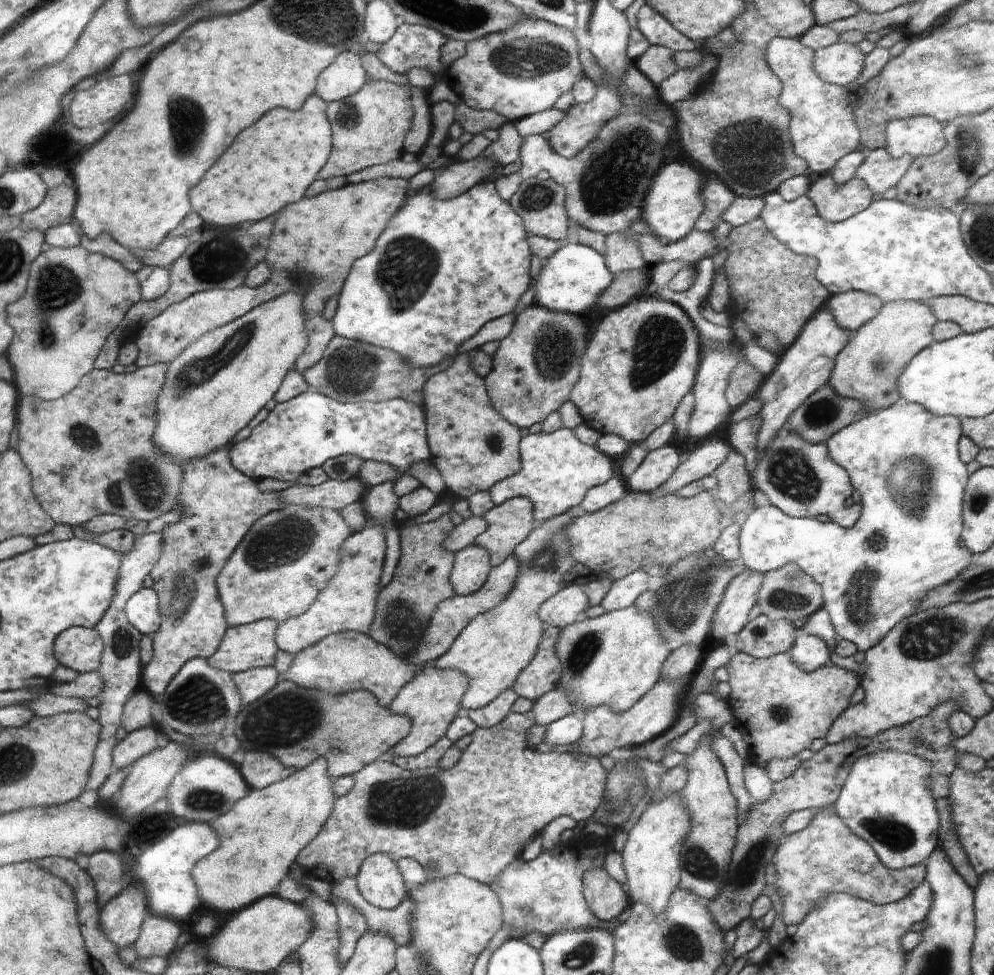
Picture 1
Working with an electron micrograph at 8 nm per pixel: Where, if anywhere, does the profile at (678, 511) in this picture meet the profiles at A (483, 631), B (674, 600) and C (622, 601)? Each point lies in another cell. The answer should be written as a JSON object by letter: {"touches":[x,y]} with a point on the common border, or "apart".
{"A":{"touches":[569,541]},"B":{"touches":[681,559]},"C":{"touches":[633,572]}}

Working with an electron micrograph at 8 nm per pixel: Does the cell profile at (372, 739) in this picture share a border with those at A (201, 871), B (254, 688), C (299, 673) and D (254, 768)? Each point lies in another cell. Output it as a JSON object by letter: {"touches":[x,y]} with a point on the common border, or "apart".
{"A":{"touches":[315,761]},"B":{"touches":[262,696]},"C":{"touches":[335,693]},"D":{"touches":[273,757]}}

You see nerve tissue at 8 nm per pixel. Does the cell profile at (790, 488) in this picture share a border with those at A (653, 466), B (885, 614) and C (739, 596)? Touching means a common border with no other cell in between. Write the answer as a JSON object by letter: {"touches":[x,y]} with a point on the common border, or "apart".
{"A":"apart","B":{"touches":[838,465]},"C":"apart"}

